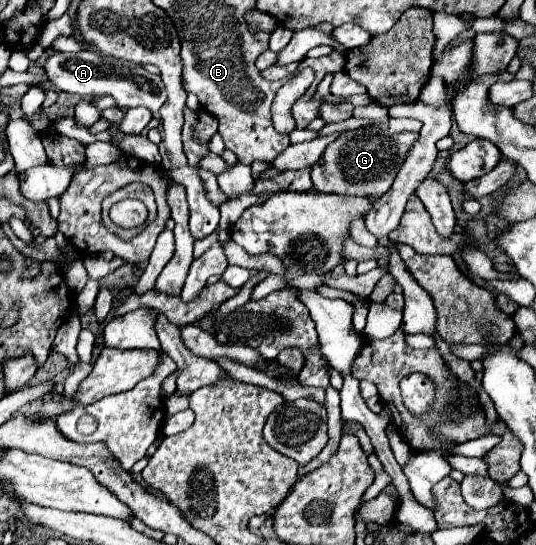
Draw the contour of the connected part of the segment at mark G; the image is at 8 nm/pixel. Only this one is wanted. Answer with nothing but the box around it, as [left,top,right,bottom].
[310,126,418,196]

